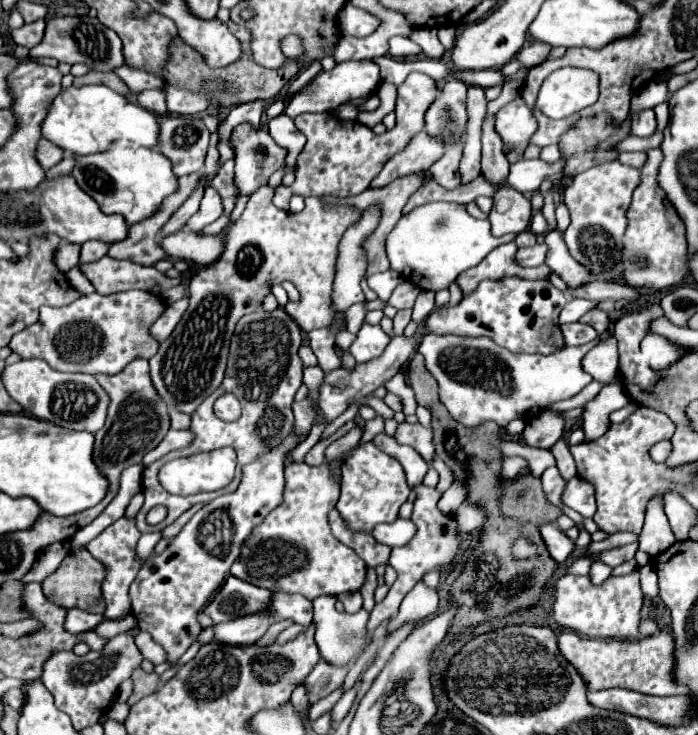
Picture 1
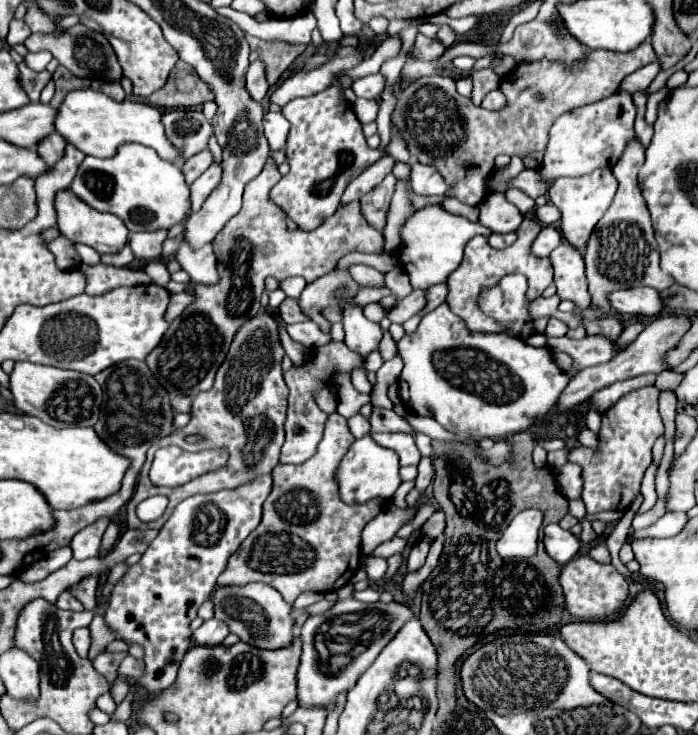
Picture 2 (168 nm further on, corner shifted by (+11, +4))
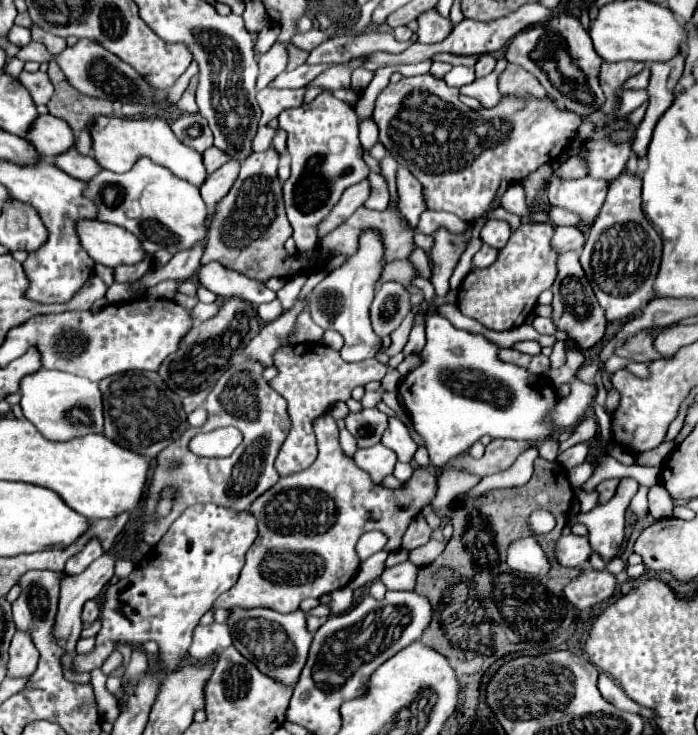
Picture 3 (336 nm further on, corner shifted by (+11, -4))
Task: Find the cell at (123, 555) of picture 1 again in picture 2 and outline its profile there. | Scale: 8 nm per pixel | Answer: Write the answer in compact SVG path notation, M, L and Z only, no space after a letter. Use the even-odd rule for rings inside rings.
M101 517L97 519L93 525L81 529L73 541L71 541L71 551L73 551L73 559L89 559L89 557L95 557L99 555L99 549L101 549L101 537L105 533L109 525L109 519L107 517Z

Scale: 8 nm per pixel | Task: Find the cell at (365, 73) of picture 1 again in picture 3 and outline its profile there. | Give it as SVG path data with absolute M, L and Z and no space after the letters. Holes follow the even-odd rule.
M263 89L257 93L259 107L263 111L261 125L267 125L271 119L275 119L283 109L287 107L299 107L303 103L307 89Z

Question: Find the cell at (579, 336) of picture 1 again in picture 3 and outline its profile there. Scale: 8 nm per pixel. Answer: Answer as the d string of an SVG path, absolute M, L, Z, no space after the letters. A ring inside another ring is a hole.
M535 317L533 319L533 327L541 333L541 335L555 335L557 333L557 327L551 319L545 319L545 317Z

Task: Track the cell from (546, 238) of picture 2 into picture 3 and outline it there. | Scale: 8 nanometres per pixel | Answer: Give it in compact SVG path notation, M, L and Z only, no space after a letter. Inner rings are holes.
M555 227L555 235L551 241L551 247L555 253L563 253L563 251L577 251L583 249L585 245L585 237L583 231L577 227Z

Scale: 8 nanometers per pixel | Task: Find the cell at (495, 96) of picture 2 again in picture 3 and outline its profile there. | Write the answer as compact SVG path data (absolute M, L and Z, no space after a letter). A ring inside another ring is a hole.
M499 57L497 59L497 67L491 75L483 77L483 79L475 79L471 85L465 85L461 87L461 93L463 95L469 95L469 97L475 97L483 107L495 107L499 101L501 101L501 93L497 89L497 75L507 67L507 59L505 57Z

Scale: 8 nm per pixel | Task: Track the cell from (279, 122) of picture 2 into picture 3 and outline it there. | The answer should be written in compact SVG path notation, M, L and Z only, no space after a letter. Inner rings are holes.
M259 127L257 139L253 141L253 151L267 151L271 147L275 135L277 135L277 129L273 129L273 127Z

